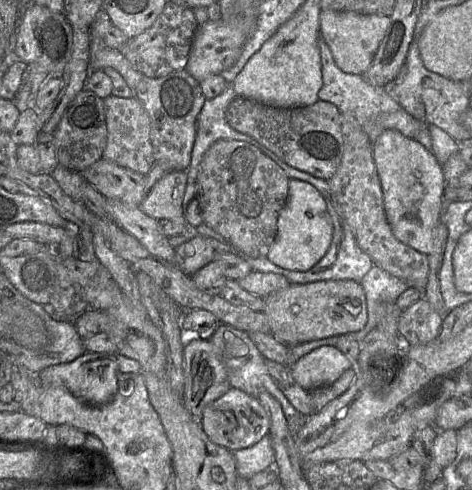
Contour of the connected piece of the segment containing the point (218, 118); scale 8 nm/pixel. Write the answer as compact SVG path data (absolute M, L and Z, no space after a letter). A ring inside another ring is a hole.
M233 84L213 99L206 99L196 119L196 136L187 173L188 181L196 182L200 164L206 151L218 140L241 140L258 148L256 140L233 129L226 120L226 110L236 98Z

